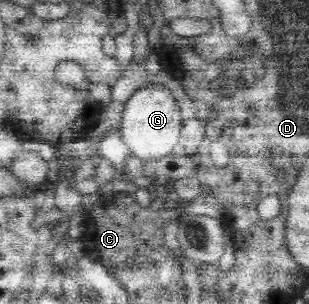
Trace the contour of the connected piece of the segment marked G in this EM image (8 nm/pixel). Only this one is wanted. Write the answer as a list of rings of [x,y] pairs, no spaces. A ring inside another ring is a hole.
[[[158,83],[145,85],[138,88],[125,103],[122,112],[122,121],[119,128],[123,141],[129,147],[131,154],[142,159],[160,159],[173,152],[173,146],[179,142],[179,132],[181,131],[181,110],[177,105],[174,94],[166,87]]]

